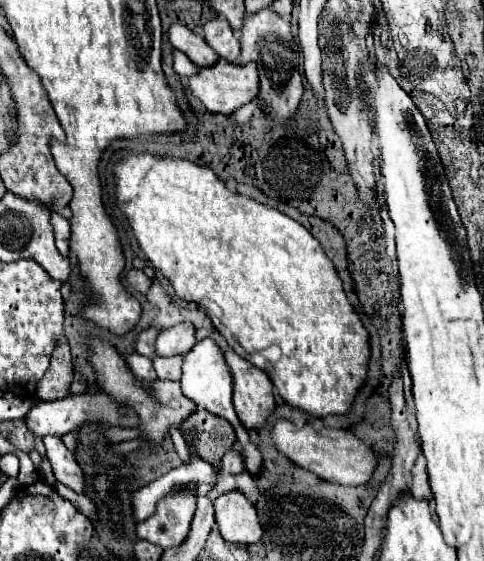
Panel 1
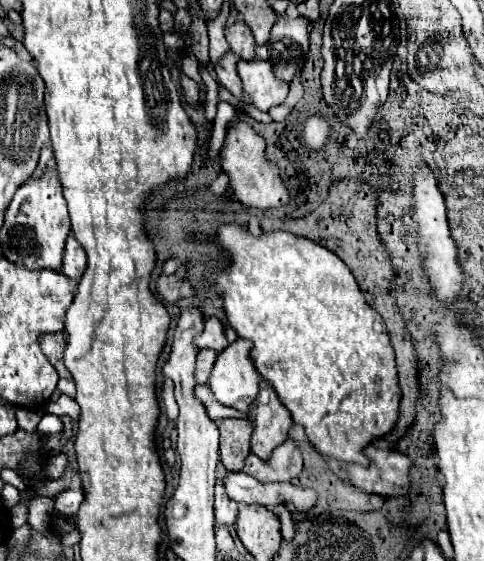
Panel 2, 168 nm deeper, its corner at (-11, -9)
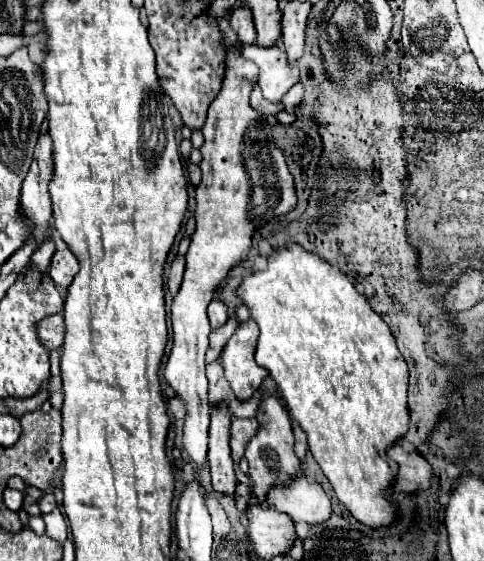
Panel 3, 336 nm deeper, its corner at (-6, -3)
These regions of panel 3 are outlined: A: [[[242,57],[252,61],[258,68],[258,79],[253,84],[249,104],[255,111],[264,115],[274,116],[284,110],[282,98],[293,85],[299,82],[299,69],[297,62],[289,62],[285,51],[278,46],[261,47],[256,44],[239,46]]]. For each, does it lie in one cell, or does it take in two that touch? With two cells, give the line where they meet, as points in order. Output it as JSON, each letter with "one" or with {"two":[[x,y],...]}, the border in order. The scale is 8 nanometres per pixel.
{"A":{"two":[[256,83],[265,98],[280,102]]}}

